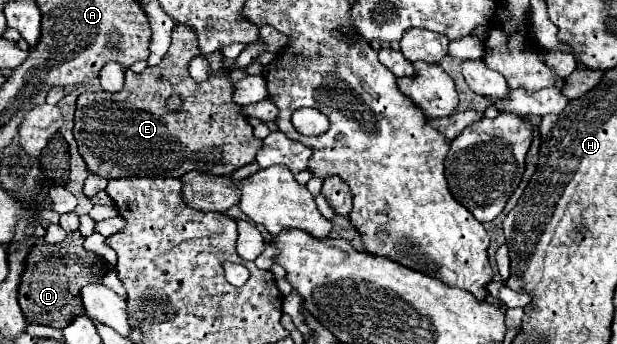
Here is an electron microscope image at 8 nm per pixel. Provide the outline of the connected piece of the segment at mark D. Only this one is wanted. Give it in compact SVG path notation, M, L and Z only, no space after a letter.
M70 232L62 244L40 244L28 254L26 270L18 290L18 302L28 322L64 328L70 324L72 316L82 314L80 288L90 282L100 282L100 276L104 274L102 260L92 252L86 252L82 244L84 238L80 232Z

